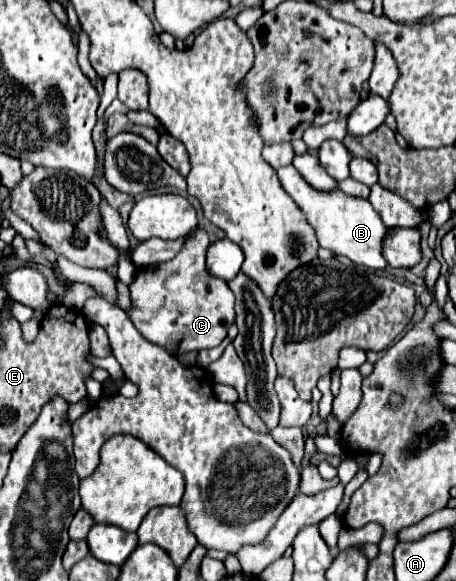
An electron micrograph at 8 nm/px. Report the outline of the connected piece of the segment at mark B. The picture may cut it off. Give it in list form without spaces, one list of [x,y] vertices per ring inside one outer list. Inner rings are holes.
[[[293,165],[277,169],[277,175],[279,175],[283,189],[291,195],[291,199],[299,205],[299,209],[307,215],[307,221],[317,231],[317,239],[319,239],[321,247],[331,249],[337,255],[345,255],[353,263],[365,265],[375,271],[385,269],[389,265],[381,253],[381,245],[383,245],[383,239],[389,229],[385,227],[385,223],[381,221],[381,215],[373,209],[373,205],[367,199],[345,195],[339,189],[333,193],[315,191],[313,187],[309,187],[305,183],[305,179],[297,173],[297,169]]]

